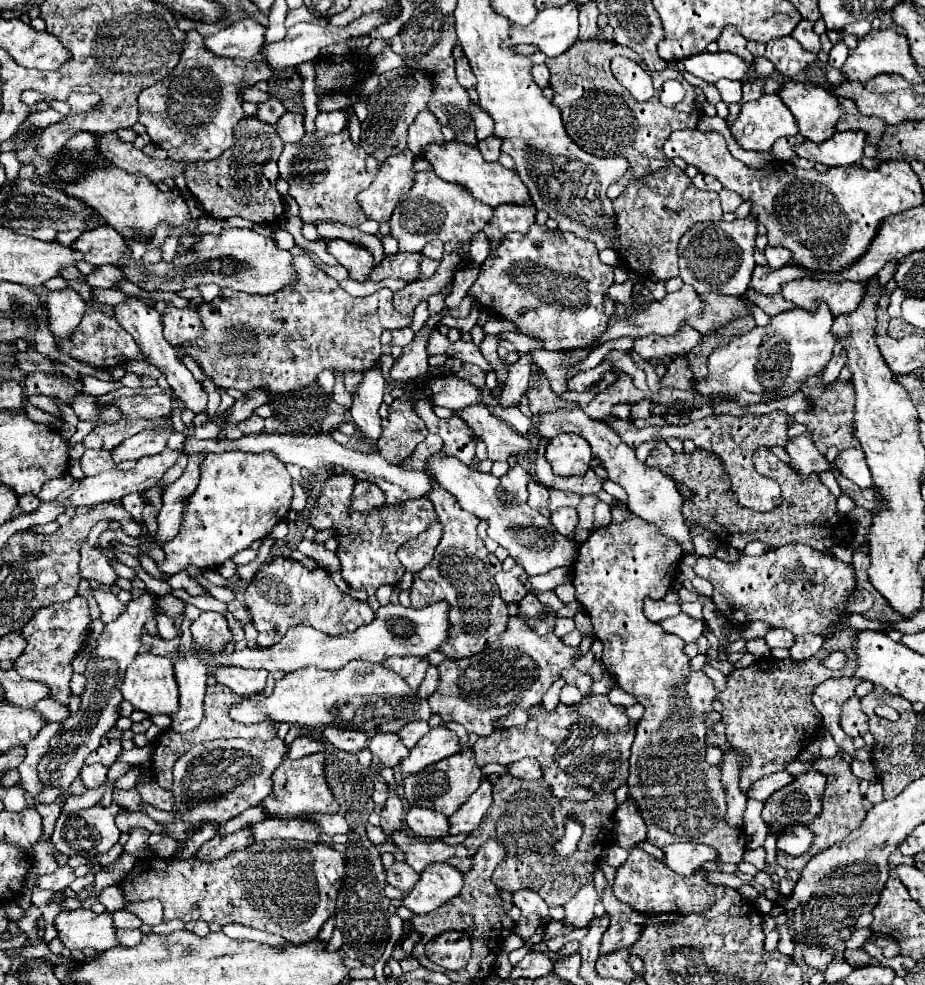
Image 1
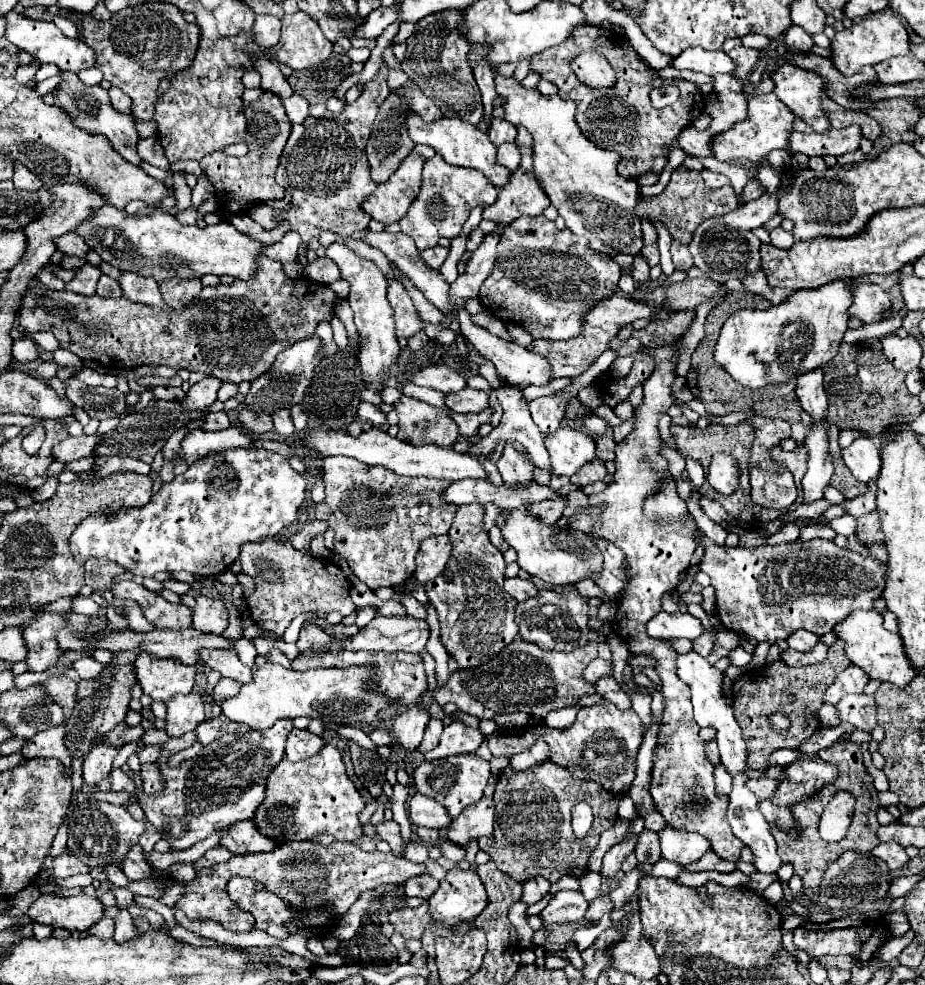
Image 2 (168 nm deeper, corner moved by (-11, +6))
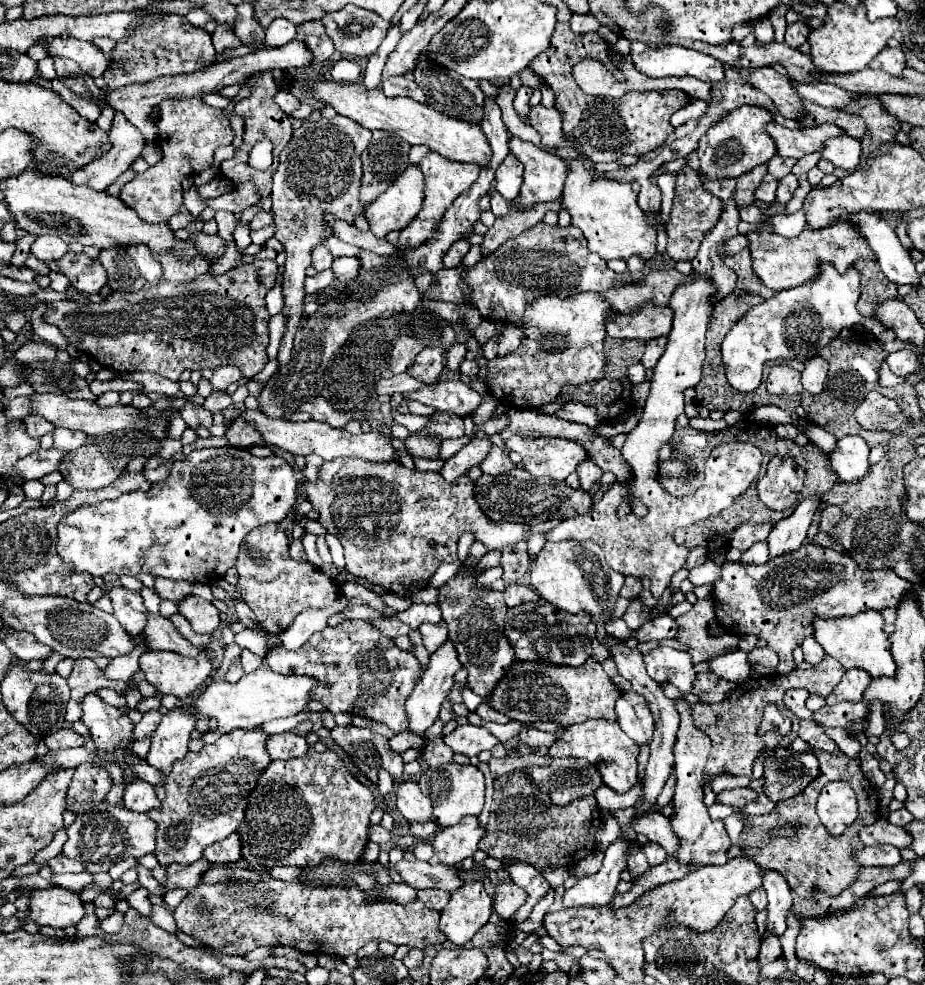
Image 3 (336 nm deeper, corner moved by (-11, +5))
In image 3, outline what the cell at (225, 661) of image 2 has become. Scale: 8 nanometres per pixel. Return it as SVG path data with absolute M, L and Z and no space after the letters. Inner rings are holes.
M146 612L146 618L148 620L146 620L146 628L142 630L142 636L146 636L146 644L150 646L150 650L172 650L190 658L198 656L198 652L212 654L212 650L202 650L192 646L184 636L176 632L172 622L162 618L160 614Z

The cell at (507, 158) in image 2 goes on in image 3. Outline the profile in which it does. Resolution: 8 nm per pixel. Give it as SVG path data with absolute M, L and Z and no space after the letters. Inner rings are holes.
M508 154L500 168L496 170L496 190L506 198L514 200L518 196L518 190L522 186L522 164L514 154Z

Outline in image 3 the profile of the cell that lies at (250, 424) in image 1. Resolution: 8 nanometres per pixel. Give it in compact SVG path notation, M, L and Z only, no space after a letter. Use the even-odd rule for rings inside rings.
M236 420L232 426L228 426L226 438L228 438L230 446L242 448L242 450L250 448L250 446L256 446L256 444L262 442L262 436L256 432L256 428L250 426L244 420Z

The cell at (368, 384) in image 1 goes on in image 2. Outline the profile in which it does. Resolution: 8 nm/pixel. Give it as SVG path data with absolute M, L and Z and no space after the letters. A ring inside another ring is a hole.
M332 243L326 249L326 255L340 267L342 277L350 283L350 295L348 303L354 311L354 323L360 333L360 369L362 369L362 381L366 389L372 389L376 393L382 393L386 387L386 381L390 377L390 369L396 365L400 345L394 335L394 313L386 299L388 279L384 273L374 265L370 259L358 257L352 249L348 249L344 243Z

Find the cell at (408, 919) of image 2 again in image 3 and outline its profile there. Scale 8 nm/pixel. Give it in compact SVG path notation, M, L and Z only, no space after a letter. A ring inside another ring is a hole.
M210 866L204 874L198 886L188 892L188 896L180 902L180 906L174 912L176 924L182 932L202 940L206 946L226 954L226 956L244 956L252 952L256 946L292 946L298 948L304 954L334 954L340 958L346 958L350 954L356 954L364 944L370 940L376 942L392 942L396 946L404 944L408 948L420 948L426 950L430 946L438 946L446 940L446 934L440 932L438 920L440 914L426 908L420 900L402 906L396 902L376 902L368 898L364 890L358 886L326 886L326 888L310 888L302 882L284 882L276 880L266 872L256 872L248 868L238 866Z

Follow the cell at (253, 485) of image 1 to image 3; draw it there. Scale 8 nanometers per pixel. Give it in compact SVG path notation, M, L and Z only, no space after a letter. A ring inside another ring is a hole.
M208 448L194 450L186 460L174 462L170 476L154 482L148 492L130 492L118 500L106 500L76 508L58 522L56 550L62 560L72 562L76 572L104 576L108 572L138 576L142 572L168 580L214 584L234 566L244 536L268 522L284 520L296 506L296 474L280 456L256 458L248 450Z

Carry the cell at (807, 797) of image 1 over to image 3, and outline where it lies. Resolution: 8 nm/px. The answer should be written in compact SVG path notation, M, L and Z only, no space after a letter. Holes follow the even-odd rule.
M766 748L764 760L764 794L772 802L782 802L786 798L802 792L818 776L818 760L808 752L794 752L790 748Z

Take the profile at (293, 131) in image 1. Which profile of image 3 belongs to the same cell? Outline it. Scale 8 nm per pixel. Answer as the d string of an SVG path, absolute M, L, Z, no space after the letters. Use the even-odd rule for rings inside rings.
M278 92L278 94L274 96L274 102L276 102L288 116L292 116L292 112L300 106L300 100L298 100L294 94L290 94L290 92Z

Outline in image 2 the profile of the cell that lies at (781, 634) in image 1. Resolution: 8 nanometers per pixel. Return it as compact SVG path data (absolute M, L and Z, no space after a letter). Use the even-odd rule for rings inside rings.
M794 631L794 635L790 635L790 639L786 639L788 647L796 649L796 651L810 651L816 645L816 641L818 641L818 637L810 631Z

